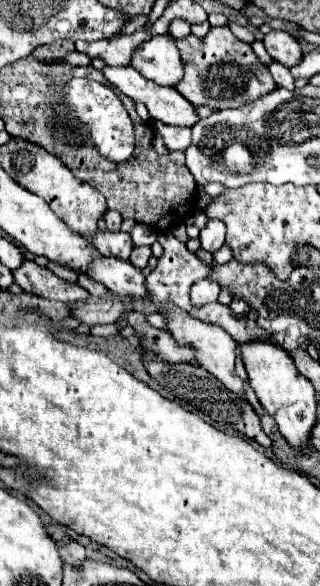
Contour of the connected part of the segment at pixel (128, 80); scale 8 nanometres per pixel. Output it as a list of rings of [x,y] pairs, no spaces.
[[[104,67],[102,73],[118,91],[128,95],[136,103],[144,103],[148,107],[148,113],[152,119],[164,121],[168,125],[178,125],[178,127],[192,127],[198,121],[196,107],[192,103],[188,103],[188,99],[184,99],[174,87],[160,87],[158,83],[144,79],[144,75],[140,75],[134,67]]]

